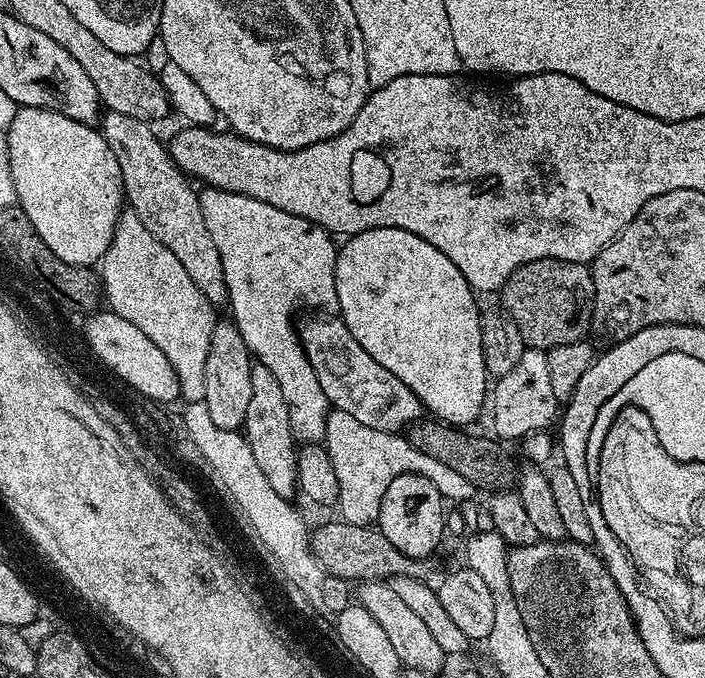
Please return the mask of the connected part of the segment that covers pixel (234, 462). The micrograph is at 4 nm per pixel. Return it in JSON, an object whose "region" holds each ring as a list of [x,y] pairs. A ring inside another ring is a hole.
{"region":[[[124,210],[120,213],[110,246],[98,265],[98,275],[102,281],[102,296],[107,307],[111,311],[117,312],[122,318],[126,318],[126,322],[138,326],[138,330],[142,330],[142,334],[146,334],[146,338],[150,338],[150,342],[154,342],[154,346],[158,346],[158,350],[162,350],[162,354],[166,354],[170,366],[174,366],[174,370],[178,374],[181,397],[185,401],[187,399],[196,400],[196,404],[185,406],[182,419],[186,421],[187,429],[192,431],[193,439],[196,439],[196,443],[200,444],[201,451],[204,451],[208,459],[212,460],[212,464],[215,465],[220,476],[223,476],[224,480],[227,480],[228,486],[232,487],[232,492],[235,492],[242,502],[249,504],[255,511],[254,526],[258,529],[258,535],[265,544],[275,567],[281,567],[283,573],[288,572],[288,576],[292,576],[292,580],[296,580],[296,584],[300,584],[300,588],[304,588],[304,592],[308,592],[306,586],[310,586],[310,588],[322,586],[326,573],[318,562],[318,558],[314,558],[309,525],[304,525],[299,510],[294,506],[295,503],[292,500],[282,498],[282,494],[276,493],[270,487],[270,482],[266,482],[266,474],[262,474],[262,470],[254,458],[254,453],[250,451],[248,439],[237,430],[222,430],[222,426],[216,425],[210,418],[210,410],[206,410],[206,406],[200,402],[204,399],[204,387],[206,386],[206,354],[210,354],[210,334],[218,319],[217,313],[212,313],[215,312],[214,305],[206,298],[206,294],[202,294],[202,290],[198,290],[198,286],[194,286],[194,282],[191,280],[190,274],[186,274],[182,262],[178,262],[178,258],[174,258],[174,254],[170,254],[170,250],[166,250],[166,246],[162,246],[162,242],[158,242],[158,238],[154,238],[154,234],[150,234],[150,230],[146,230],[146,226],[140,221],[138,214],[134,214],[130,210]]]}

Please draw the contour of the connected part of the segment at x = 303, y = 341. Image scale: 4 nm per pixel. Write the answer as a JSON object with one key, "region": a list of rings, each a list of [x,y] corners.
{"region":[[[339,315],[305,316],[308,317],[298,324],[300,344],[304,347],[310,366],[314,366],[314,375],[318,378],[318,386],[322,386],[322,394],[326,394],[329,405],[335,411],[350,414],[350,418],[358,418],[362,426],[394,433],[407,429],[421,419],[422,405],[414,390],[410,390],[402,378],[394,378],[390,370],[378,366],[378,362],[366,354],[366,350],[358,346],[358,338],[350,334]]]}

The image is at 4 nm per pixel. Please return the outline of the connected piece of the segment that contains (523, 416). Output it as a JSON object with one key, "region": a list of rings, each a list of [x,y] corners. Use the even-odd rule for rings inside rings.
{"region":[[[526,348],[522,354],[522,358],[520,358],[518,360],[517,365],[515,365],[514,368],[512,370],[510,370],[509,373],[507,373],[504,376],[499,377],[495,381],[495,384],[493,385],[493,388],[492,388],[492,399],[494,398],[494,400],[492,402],[492,399],[491,399],[490,408],[491,408],[491,404],[492,404],[492,410],[494,412],[494,430],[495,430],[495,432],[493,431],[493,433],[499,439],[506,441],[506,440],[512,440],[514,438],[520,438],[524,435],[525,435],[524,437],[527,437],[527,436],[530,436],[534,432],[543,431],[544,429],[551,427],[555,423],[555,420],[557,419],[557,416],[559,415],[559,412],[560,412],[560,401],[557,400],[556,397],[554,397],[554,390],[551,389],[550,374],[547,369],[547,363],[546,363],[547,356],[548,356],[547,353],[543,349]]]}

